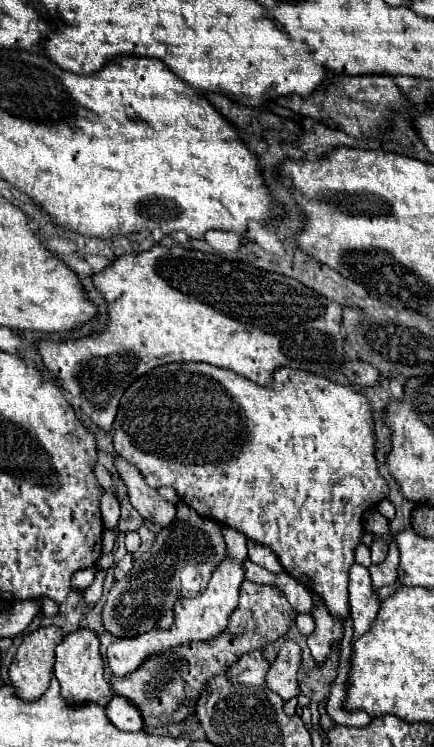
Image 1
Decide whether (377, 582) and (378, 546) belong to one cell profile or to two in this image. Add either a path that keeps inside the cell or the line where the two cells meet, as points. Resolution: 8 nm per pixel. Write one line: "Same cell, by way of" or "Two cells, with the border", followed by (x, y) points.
Two cells, with the border (373, 564), (379, 565), (380, 563), (383, 563), (386, 560), (386, 557), (390, 554), (389, 545), (387, 544), (388, 539)

